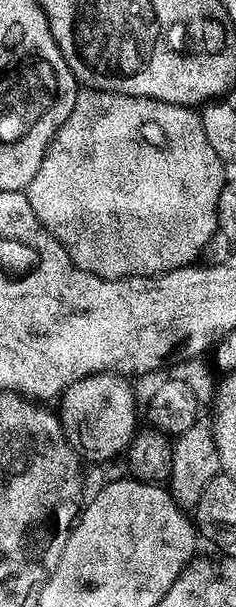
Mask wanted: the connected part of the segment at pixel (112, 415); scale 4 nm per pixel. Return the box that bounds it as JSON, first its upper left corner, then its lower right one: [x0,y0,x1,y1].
[57,373,139,462]

